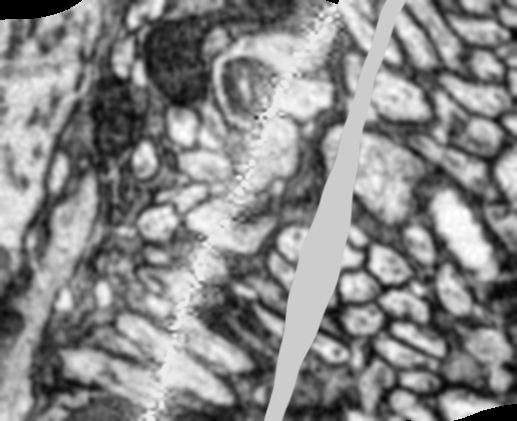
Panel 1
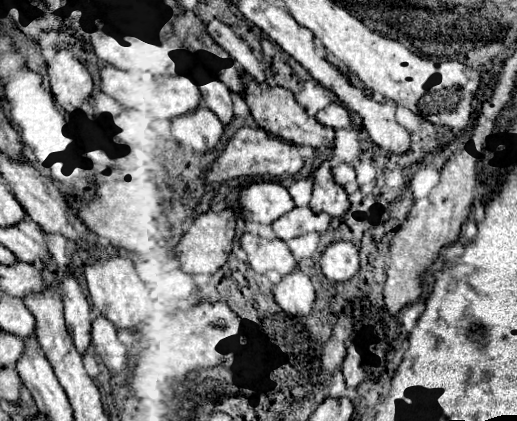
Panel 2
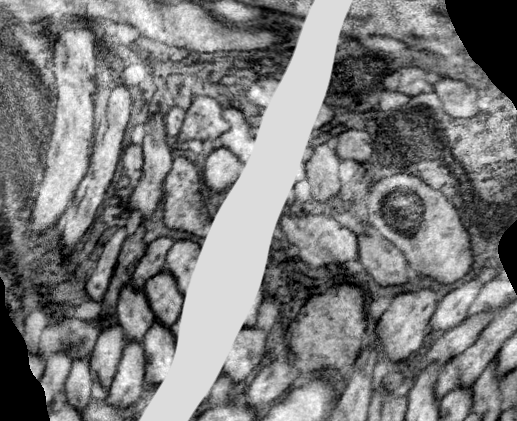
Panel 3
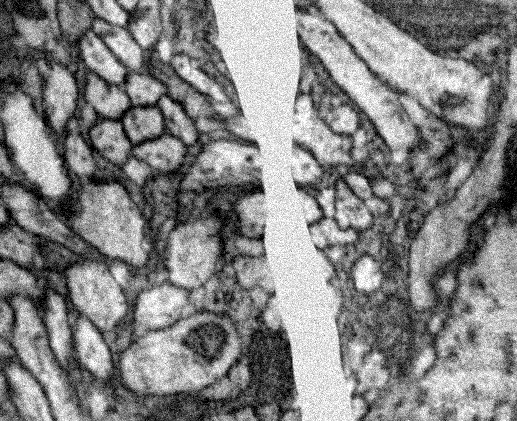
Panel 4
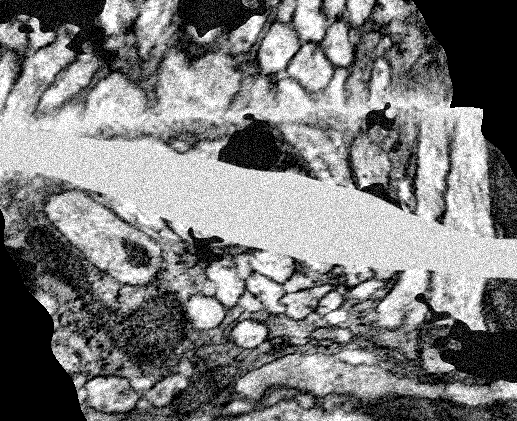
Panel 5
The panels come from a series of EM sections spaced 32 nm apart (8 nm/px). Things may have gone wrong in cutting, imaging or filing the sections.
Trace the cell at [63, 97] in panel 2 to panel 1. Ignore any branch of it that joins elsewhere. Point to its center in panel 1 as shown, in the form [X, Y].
[454, 295]

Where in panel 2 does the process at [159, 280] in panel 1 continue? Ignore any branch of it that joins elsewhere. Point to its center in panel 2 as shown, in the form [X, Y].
[272, 108]

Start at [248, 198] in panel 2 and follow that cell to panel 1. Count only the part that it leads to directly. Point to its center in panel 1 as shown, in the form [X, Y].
[205, 220]

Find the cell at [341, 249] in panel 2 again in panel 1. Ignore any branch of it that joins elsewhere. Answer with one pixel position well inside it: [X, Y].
[143, 164]

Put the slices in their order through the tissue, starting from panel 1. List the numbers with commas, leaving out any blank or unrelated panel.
1, 3, 4, 5, 2

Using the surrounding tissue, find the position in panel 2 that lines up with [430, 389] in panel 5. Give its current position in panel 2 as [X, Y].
[480, 126]

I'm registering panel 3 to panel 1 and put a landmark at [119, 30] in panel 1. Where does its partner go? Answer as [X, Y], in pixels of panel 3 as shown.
[434, 73]

